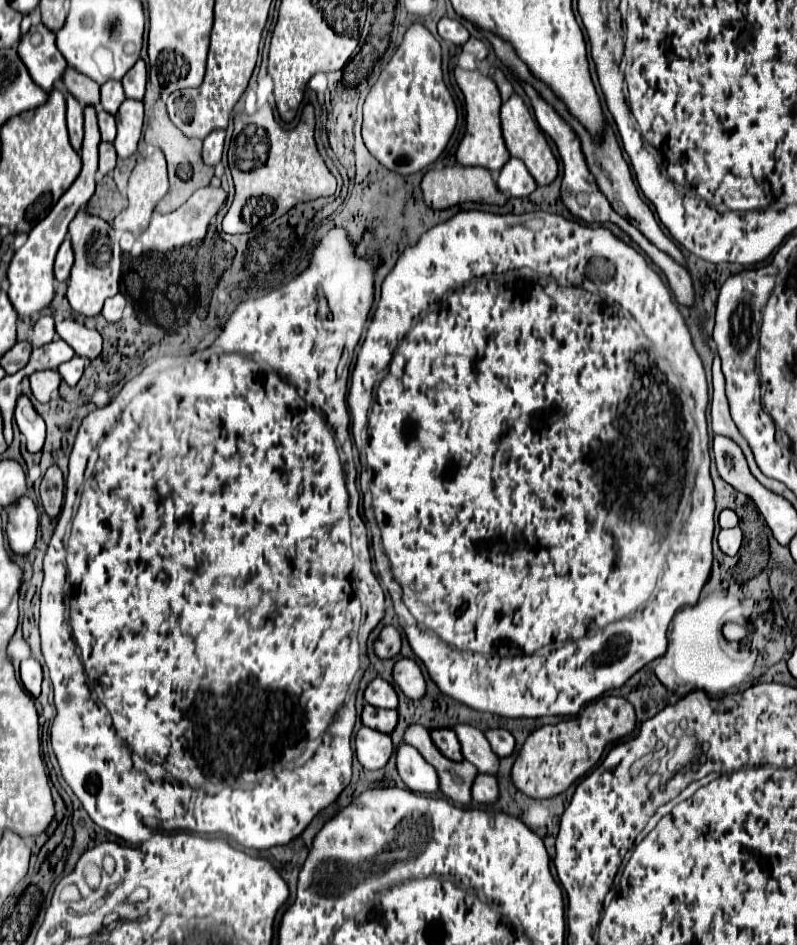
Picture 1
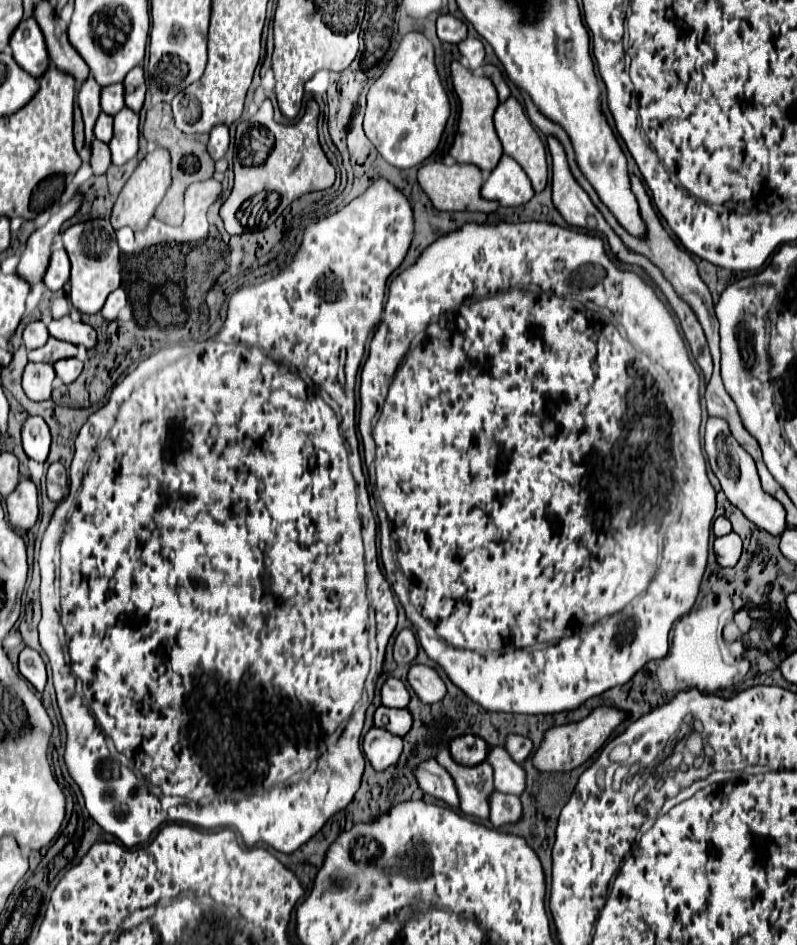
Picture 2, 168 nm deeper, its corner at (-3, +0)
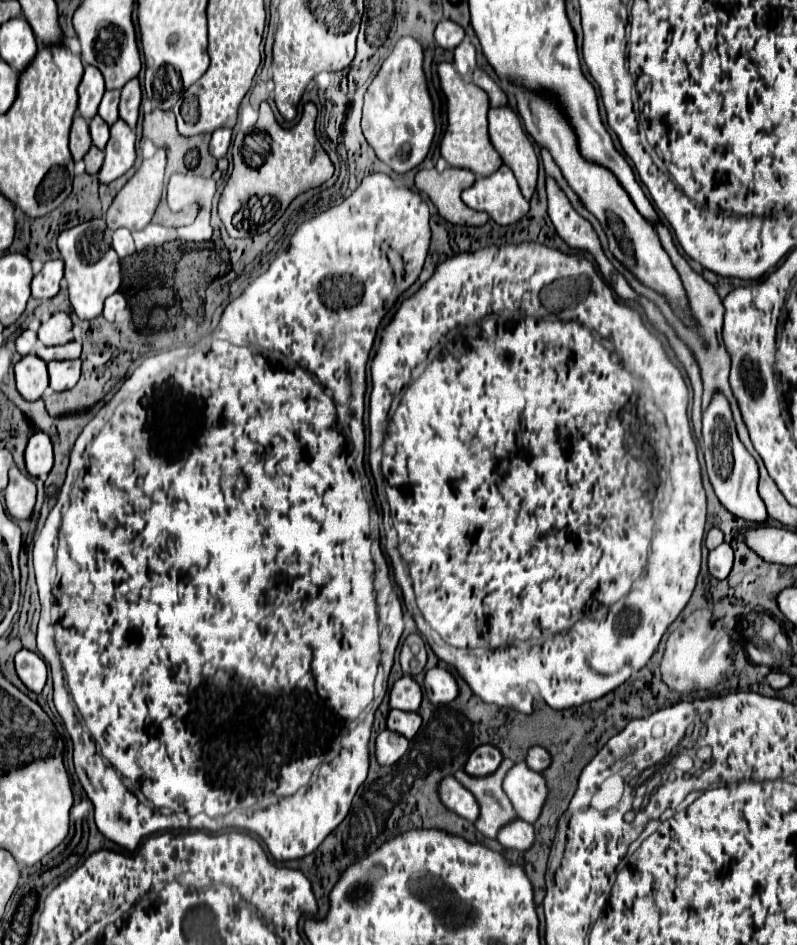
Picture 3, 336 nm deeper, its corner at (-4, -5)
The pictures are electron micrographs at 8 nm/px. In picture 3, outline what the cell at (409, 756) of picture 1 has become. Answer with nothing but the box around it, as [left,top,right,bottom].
[440,776,480,822]

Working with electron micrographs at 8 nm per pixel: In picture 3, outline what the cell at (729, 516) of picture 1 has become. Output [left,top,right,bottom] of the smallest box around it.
[706,528,724,550]

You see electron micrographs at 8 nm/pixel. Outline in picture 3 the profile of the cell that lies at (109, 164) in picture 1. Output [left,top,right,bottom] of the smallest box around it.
[84,146,104,174]

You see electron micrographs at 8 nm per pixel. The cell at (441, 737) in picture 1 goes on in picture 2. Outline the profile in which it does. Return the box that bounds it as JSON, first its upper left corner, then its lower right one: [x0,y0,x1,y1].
[449,735,489,765]

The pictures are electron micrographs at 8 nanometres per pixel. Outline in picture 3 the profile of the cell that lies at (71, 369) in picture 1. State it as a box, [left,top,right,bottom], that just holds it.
[48,360,80,392]

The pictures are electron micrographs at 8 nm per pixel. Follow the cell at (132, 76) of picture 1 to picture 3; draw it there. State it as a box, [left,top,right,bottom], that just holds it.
[120,78,140,128]

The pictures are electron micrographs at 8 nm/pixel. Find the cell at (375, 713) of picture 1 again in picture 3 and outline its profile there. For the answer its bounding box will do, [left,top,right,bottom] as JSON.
[388,710,422,738]

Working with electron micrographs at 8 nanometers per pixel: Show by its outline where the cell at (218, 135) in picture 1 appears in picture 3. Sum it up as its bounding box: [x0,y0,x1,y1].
[210,128,232,158]

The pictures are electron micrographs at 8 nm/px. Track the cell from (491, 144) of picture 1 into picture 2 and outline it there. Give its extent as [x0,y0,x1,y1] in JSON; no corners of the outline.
[449,61,503,175]

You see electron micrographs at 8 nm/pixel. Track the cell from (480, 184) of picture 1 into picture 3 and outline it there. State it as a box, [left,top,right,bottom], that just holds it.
[416,166,488,226]

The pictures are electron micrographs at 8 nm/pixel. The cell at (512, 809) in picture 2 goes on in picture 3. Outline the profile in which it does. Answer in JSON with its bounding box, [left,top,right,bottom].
[498,820,534,852]

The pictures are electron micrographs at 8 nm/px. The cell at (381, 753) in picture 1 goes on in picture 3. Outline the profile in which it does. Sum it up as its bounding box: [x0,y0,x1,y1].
[376,730,408,764]

